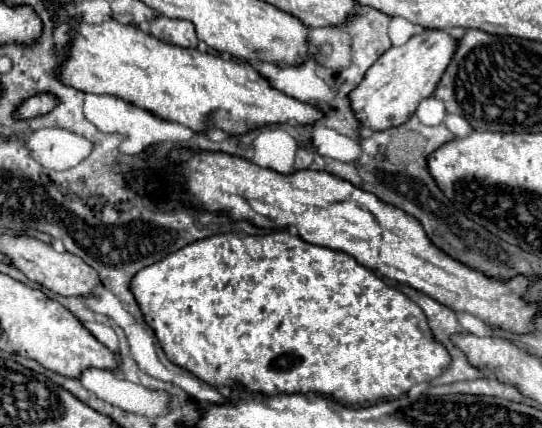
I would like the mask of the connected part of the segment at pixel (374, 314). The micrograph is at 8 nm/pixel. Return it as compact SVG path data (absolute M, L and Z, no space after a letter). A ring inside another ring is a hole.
M271 231L266 235L237 235L237 233L225 233L225 235L213 235L201 241L195 241L165 259L141 269L133 281L131 281L131 291L145 315L145 321L151 325L155 331L165 355L177 363L179 367L185 367L191 371L195 377L209 385L225 385L225 387L235 387L241 385L251 393L259 395L279 395L279 393L321 393L321 395L333 395L335 399L341 399L349 405L365 405L365 403L377 403L381 399L389 397L399 397L407 393L413 385L423 383L423 379L435 379L445 367L449 367L449 351L439 343L433 341L433 331L429 329L425 315L421 313L421 307L413 303L405 293L395 289L393 299L391 299L391 311L387 321L387 285L383 279L379 279L375 273L371 273L367 267L359 265L353 257L349 257L343 251L333 251L327 247L311 245L303 241L299 235L291 235L289 231ZM389 329L401 329L401 345L397 339L391 337Z

